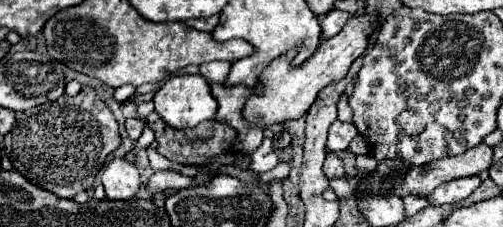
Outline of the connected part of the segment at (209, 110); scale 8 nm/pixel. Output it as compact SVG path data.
M177 75L171 77L161 85L161 89L153 97L155 111L161 115L165 123L169 123L175 129L185 129L185 127L195 127L201 121L215 119L217 113L217 101L211 95L209 83L201 75Z

